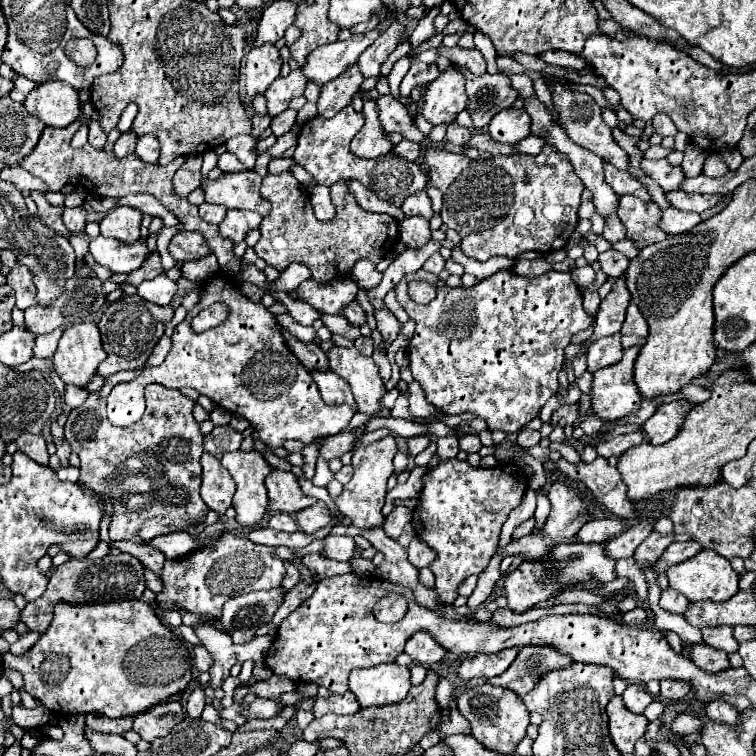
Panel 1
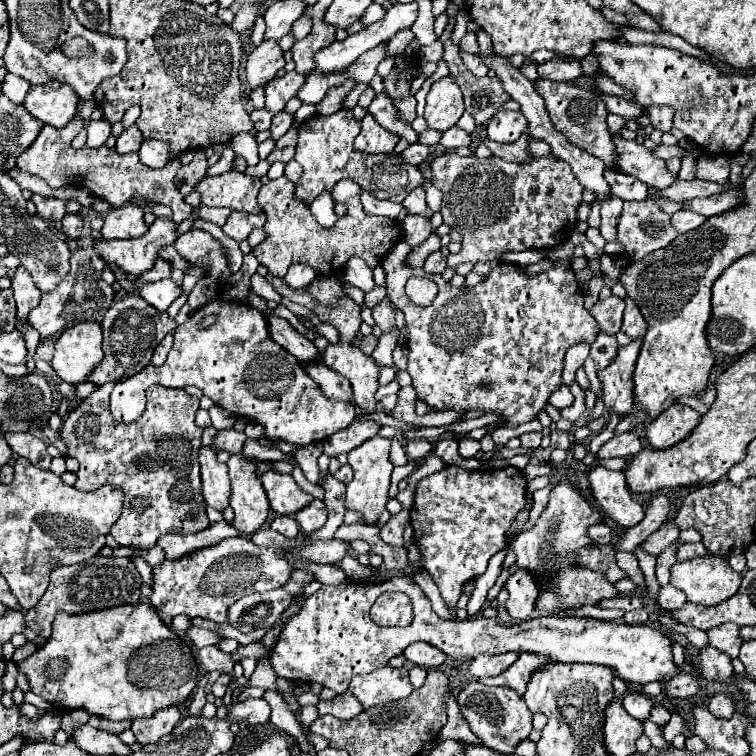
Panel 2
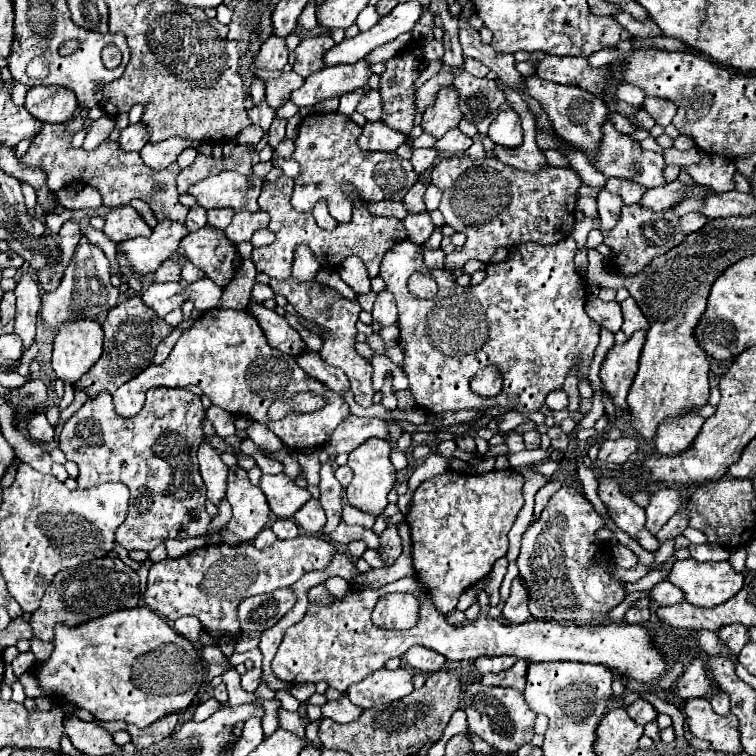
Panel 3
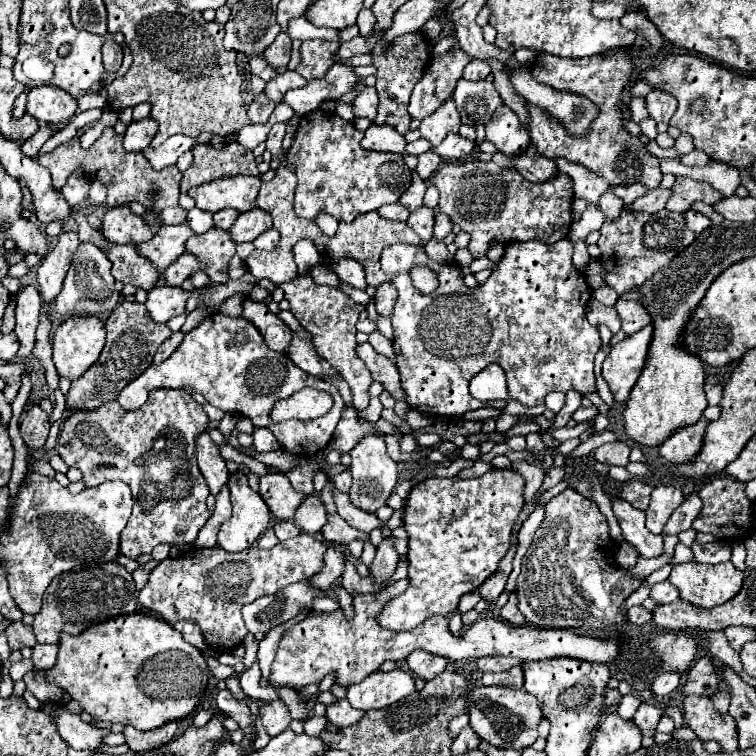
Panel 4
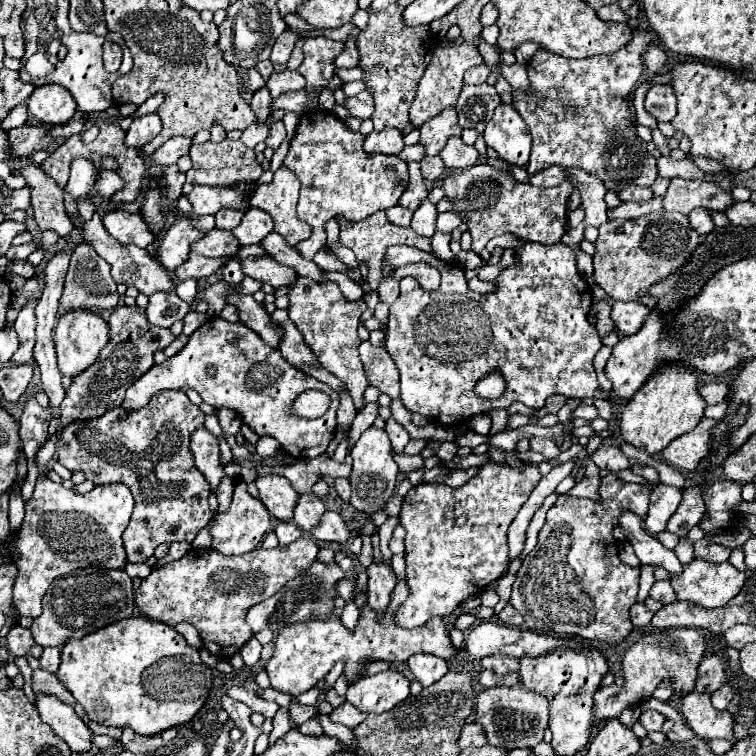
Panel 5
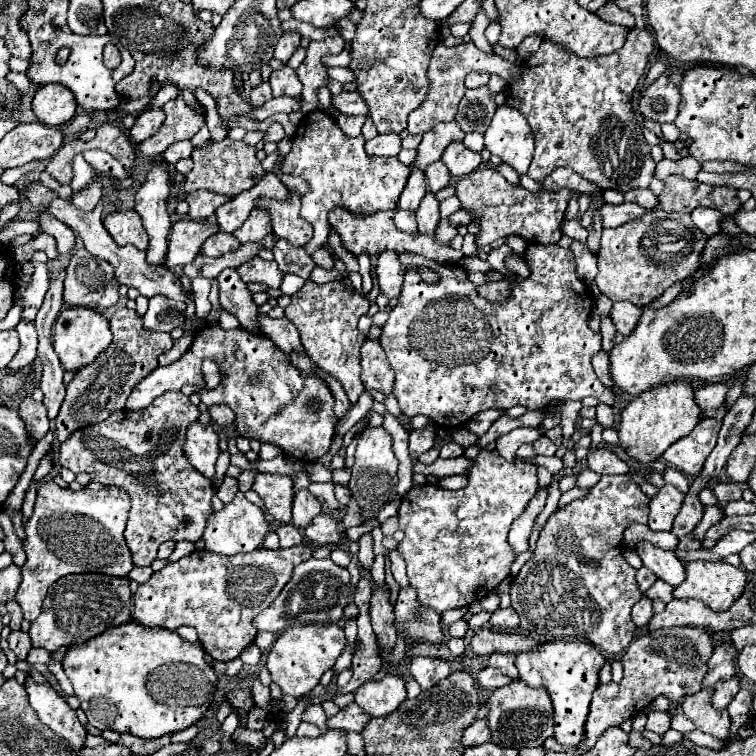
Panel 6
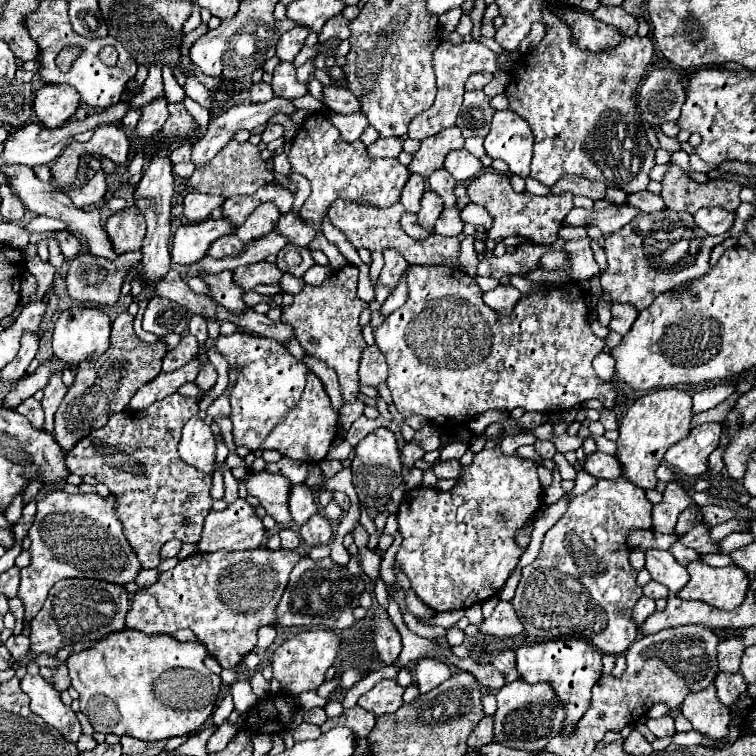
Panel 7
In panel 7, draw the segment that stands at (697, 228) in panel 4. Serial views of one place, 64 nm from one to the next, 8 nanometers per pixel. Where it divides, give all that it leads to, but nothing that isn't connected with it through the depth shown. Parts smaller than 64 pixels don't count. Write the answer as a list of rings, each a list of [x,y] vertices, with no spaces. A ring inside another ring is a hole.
[[[702,208],[694,214],[694,222],[698,228],[708,232],[710,236],[720,236],[732,228],[734,216],[736,214],[726,212],[722,208]]]

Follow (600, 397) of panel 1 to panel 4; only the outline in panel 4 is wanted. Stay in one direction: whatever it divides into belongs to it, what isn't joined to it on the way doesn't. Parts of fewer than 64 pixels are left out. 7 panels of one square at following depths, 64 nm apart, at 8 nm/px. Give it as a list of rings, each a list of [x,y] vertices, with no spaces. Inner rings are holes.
[[[652,324],[624,338],[620,344],[612,346],[608,358],[604,360],[602,378],[608,382],[616,402],[624,404],[632,386],[636,384],[644,368],[644,358],[650,340],[652,340]]]

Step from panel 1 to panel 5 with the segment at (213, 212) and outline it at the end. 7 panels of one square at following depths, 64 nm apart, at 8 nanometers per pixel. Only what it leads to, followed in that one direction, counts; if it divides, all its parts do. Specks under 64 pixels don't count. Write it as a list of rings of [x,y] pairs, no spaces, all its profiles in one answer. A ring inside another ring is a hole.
[[[222,208],[220,212],[216,212],[216,214],[214,214],[214,218],[216,218],[216,227],[226,231],[231,231],[240,224],[242,216],[244,216],[244,210]]]

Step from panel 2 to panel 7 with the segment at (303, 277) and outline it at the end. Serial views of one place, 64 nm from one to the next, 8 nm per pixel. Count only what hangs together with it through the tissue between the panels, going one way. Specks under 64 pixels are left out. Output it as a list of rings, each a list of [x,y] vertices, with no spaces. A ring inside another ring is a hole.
[[[310,114],[304,120],[288,152],[288,160],[292,164],[292,172],[304,174],[312,184],[312,194],[300,208],[300,218],[318,226],[322,226],[330,204],[338,198],[356,204],[370,204],[374,208],[388,208],[396,204],[410,176],[408,168],[396,158],[372,158],[368,156],[362,140],[346,142],[324,114]]]

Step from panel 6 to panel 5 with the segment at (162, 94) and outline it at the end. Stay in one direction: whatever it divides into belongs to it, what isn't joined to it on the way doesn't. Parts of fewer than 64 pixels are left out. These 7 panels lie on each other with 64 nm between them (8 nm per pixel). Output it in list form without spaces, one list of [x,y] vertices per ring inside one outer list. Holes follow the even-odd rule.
[[[156,94],[156,96],[148,98],[144,104],[138,106],[138,110],[134,112],[134,118],[140,118],[140,116],[144,116],[144,114],[152,114],[152,112],[156,112],[156,108],[158,108],[160,104],[162,104],[162,94]]]

